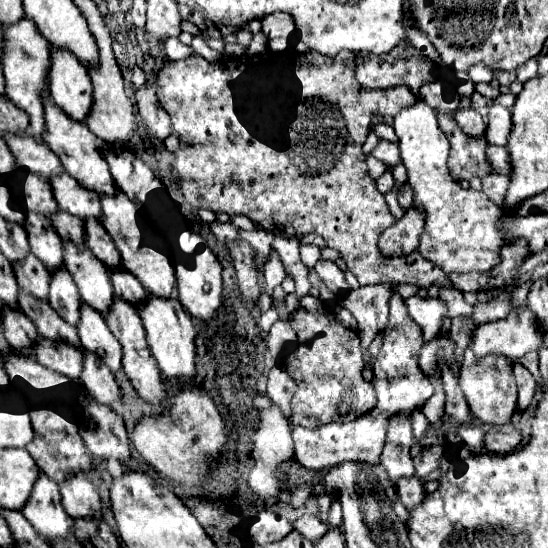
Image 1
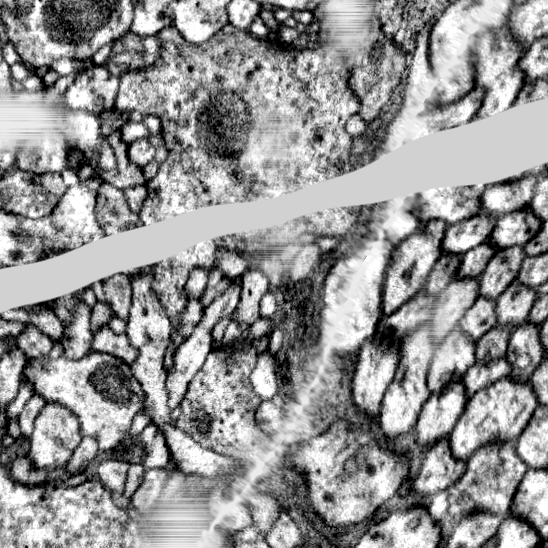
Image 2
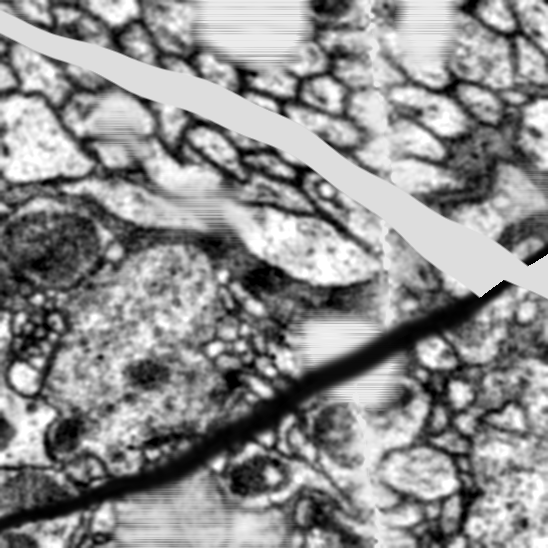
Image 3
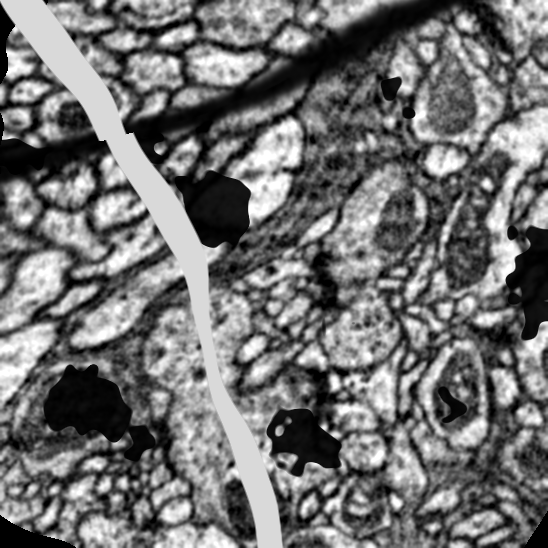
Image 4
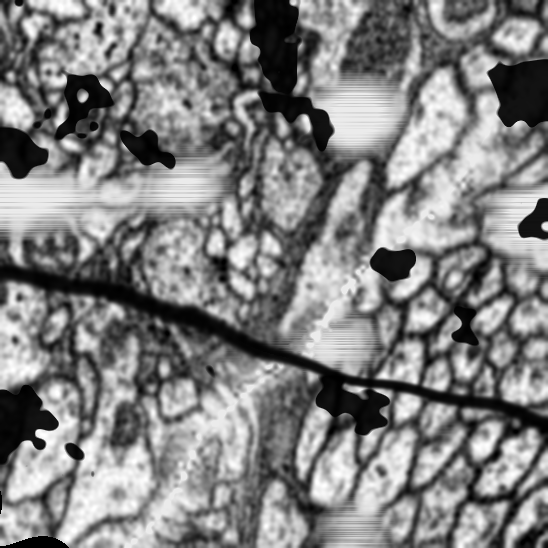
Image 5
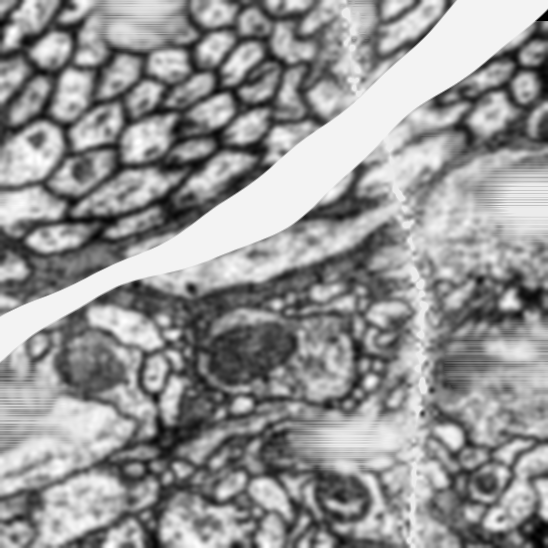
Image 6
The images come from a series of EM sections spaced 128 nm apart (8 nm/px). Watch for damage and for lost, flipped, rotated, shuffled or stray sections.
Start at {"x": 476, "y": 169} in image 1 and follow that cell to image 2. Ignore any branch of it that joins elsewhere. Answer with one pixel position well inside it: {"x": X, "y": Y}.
{"x": 76, "y": 159}

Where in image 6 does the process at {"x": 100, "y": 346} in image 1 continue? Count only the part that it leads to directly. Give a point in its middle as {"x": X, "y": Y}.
{"x": 101, "y": 125}

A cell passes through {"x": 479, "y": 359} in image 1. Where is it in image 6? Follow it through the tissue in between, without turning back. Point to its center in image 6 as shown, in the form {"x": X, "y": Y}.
{"x": 86, "y": 501}

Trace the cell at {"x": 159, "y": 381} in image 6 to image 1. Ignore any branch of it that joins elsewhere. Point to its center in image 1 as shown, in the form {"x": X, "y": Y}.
{"x": 411, "y": 492}

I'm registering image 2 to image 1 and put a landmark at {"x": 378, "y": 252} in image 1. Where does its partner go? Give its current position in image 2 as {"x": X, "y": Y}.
{"x": 172, "y": 288}

